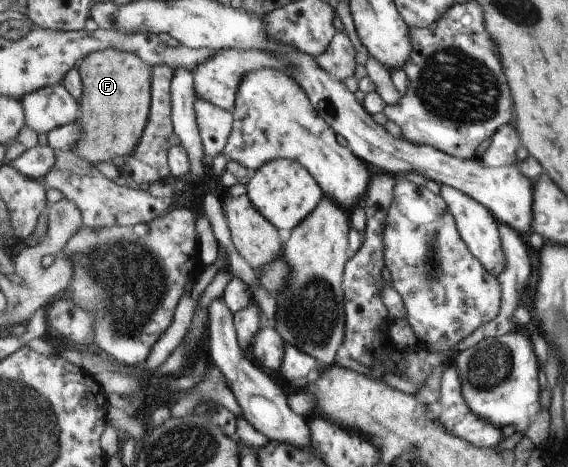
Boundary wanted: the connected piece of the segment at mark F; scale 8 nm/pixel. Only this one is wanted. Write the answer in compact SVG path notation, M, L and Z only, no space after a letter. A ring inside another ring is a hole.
M114 48L84 58L79 67L83 83L78 118L81 138L72 150L78 157L96 166L112 158L128 159L135 154L149 126L153 103L152 70L152 66L136 54Z

